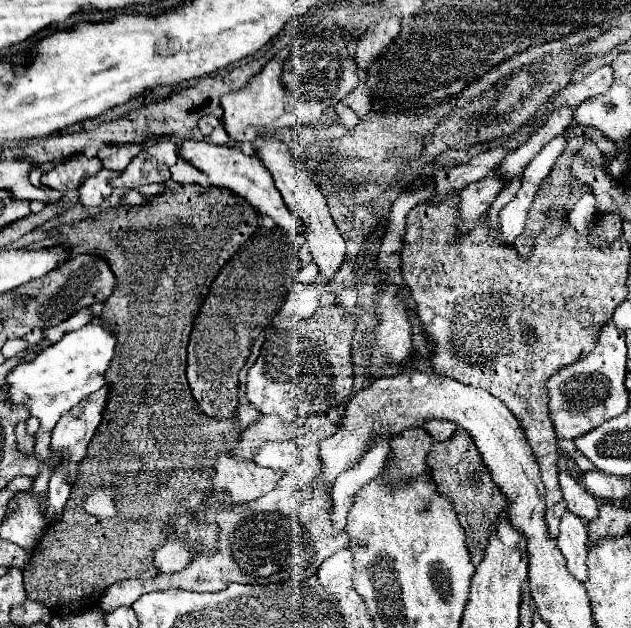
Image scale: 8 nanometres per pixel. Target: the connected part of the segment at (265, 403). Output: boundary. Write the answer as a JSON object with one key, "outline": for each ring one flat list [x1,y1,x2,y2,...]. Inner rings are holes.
{"outline":[[335,304,321,306,309,320,301,326,281,324,281,328,269,328,265,332,265,342,261,356,257,358,255,366,249,370,247,376,247,398,249,402,261,412,261,414,277,414,285,424,295,422,295,410,301,408,301,414,307,416,313,412,327,412,331,406,339,406,353,390,353,368,351,354,351,338,355,332,355,324,349,324,349,320,341,320,341,312,337,312],[289,328,293,340,287,342]]}

